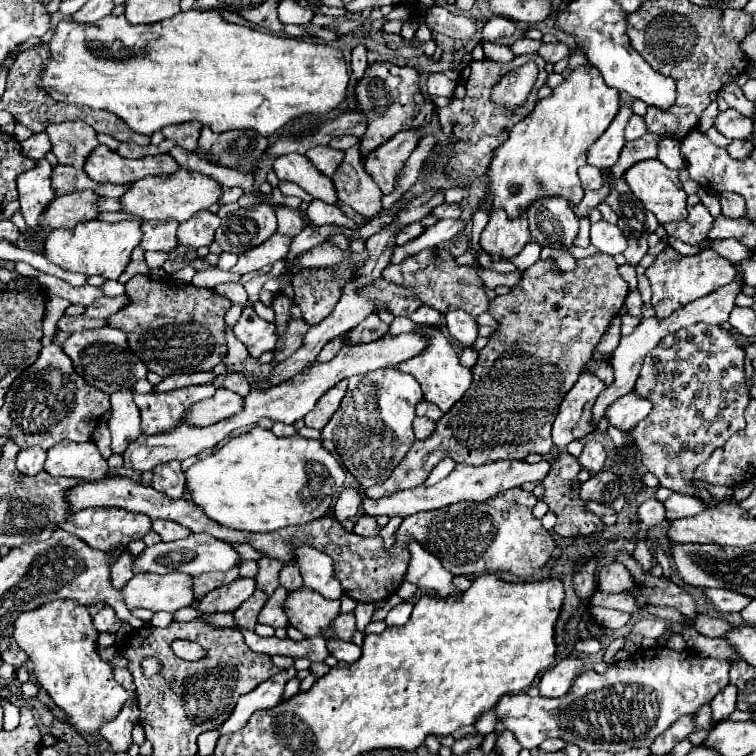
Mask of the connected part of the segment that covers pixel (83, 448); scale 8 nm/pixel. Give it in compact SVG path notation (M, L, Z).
M63 440L47 450L45 472L51 476L79 476L93 482L103 478L107 470L107 460L91 440L83 444Z

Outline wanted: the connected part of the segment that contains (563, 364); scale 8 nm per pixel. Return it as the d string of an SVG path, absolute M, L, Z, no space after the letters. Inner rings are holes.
M597 254L577 262L573 272L557 276L547 260L537 260L523 270L521 280L509 294L497 296L489 302L487 312L497 320L497 328L489 338L489 344L479 350L479 358L473 372L473 382L453 408L443 414L435 424L435 430L425 440L415 440L403 462L391 472L391 476L365 490L367 498L385 498L399 490L421 486L429 472L443 460L451 458L459 464L483 466L495 460L525 460L527 454L549 454L551 450L551 426L557 416L559 404L565 394L575 386L575 380L593 358L593 348L609 328L611 320L623 308L629 294L627 282L619 276L617 264L607 254Z

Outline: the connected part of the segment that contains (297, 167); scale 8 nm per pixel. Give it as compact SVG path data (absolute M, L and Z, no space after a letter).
M287 154L279 156L273 162L273 170L277 172L279 180L289 180L299 184L305 192L313 198L319 198L329 204L337 204L337 192L329 176L323 176L317 168L311 166L311 160L301 154Z

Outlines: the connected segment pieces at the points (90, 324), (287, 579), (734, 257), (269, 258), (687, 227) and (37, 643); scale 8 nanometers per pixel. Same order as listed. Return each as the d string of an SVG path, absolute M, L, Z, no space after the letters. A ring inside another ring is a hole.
M63 316L57 322L57 330L73 334L73 332L83 332L89 328L101 328L105 326L107 320L91 320L91 318L83 318L83 316Z
M285 564L279 572L279 582L283 588L287 588L289 592L293 590L299 590L303 586L303 578L301 578L301 572L297 568L297 564Z
M715 240L711 242L711 246L705 246L705 242L701 242L703 248L709 248L709 250L715 250L719 256L731 260L733 264L739 264L739 260L745 260L747 254L751 254L749 248L745 248L743 244L739 244L739 240Z
M275 232L265 244L259 244L257 248L251 248L251 252L241 254L239 262L231 268L231 272L243 276L249 272L257 272L257 270L265 270L269 266L273 266L273 262L283 260L289 254L293 236Z
M703 204L689 206L687 210L689 210L689 216L685 220L667 222L667 224L663 224L663 228L665 228L667 236L679 238L679 240L695 246L707 238L707 228L711 228L713 216L709 214L709 210Z
M55 600L33 612L25 612L15 620L15 642L33 664L35 682L65 712L69 726L81 736L97 736L101 726L115 720L129 692L115 680L109 664L97 654L97 630L91 614L71 600Z

